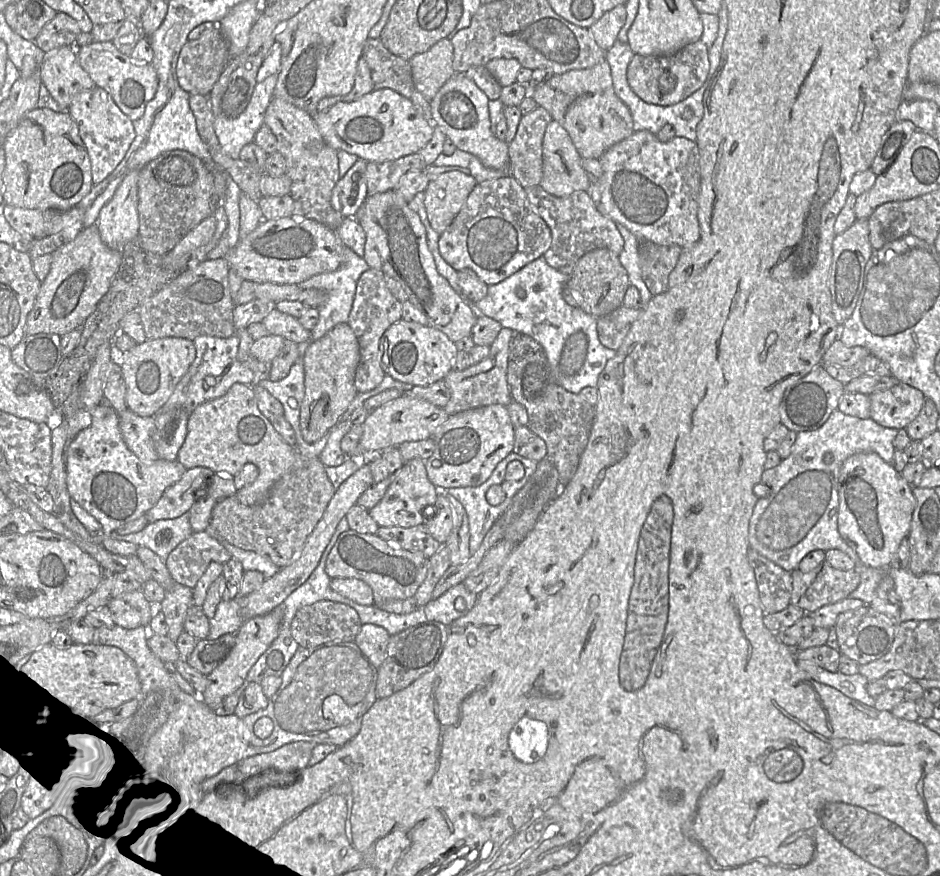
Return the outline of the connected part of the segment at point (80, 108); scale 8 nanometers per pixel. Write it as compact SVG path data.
M96 86L76 95L67 111L77 123L88 152L93 185L98 184L115 170L135 139L133 122L120 110L107 91Z

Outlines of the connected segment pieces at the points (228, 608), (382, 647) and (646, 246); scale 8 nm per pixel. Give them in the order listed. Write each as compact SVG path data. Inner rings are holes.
M244 597L234 600L222 600L214 617L209 620L210 632L207 639L218 639L227 634L235 634L245 620L240 615L240 601Z
M368 623L362 624L354 642L378 669L386 658L389 640L390 634L384 627Z
M639 240L641 276L653 296L667 289L669 275L675 268L681 252L682 248L678 245L661 245L648 240Z

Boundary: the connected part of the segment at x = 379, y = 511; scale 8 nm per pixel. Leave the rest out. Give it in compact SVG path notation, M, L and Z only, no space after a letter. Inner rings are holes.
M412 459L404 463L383 498L369 513L380 527L409 528L423 525L428 520L425 518L425 508L429 505L436 506L439 493L440 490L428 478L426 461Z

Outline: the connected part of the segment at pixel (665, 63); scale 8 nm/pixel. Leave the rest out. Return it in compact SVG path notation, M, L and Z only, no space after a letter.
M700 39L687 44L672 55L641 55L635 53L631 59L627 78L633 91L645 102L657 105L673 105L678 103L698 90L705 82L709 72L709 47Z

